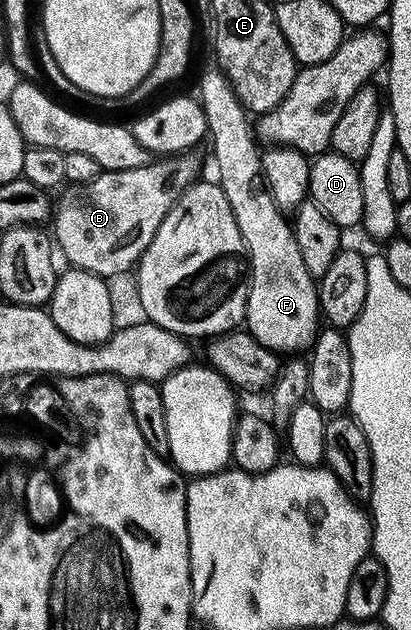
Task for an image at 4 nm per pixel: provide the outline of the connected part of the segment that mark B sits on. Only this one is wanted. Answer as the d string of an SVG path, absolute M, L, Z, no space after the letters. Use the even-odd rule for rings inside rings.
M195 156L161 157L139 169L102 171L95 181L66 186L51 226L52 238L60 254L65 254L66 264L102 277L121 275L129 266L130 270L151 245L169 210L177 206L177 198L198 182Z

